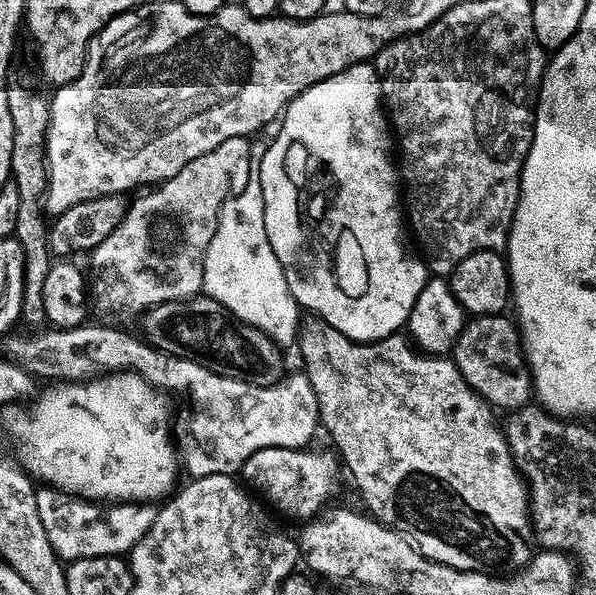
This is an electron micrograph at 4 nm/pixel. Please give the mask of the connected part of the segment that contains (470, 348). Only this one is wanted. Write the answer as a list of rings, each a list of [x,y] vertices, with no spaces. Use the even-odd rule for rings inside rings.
[[[508,314],[478,315],[466,322],[464,329],[459,333],[457,344],[453,346],[451,358],[453,364],[463,373],[467,385],[477,392],[490,407],[516,412],[517,408],[526,406],[533,395],[533,377],[529,374],[529,363],[525,359],[525,353],[521,350],[521,338],[517,330],[517,324]]]

